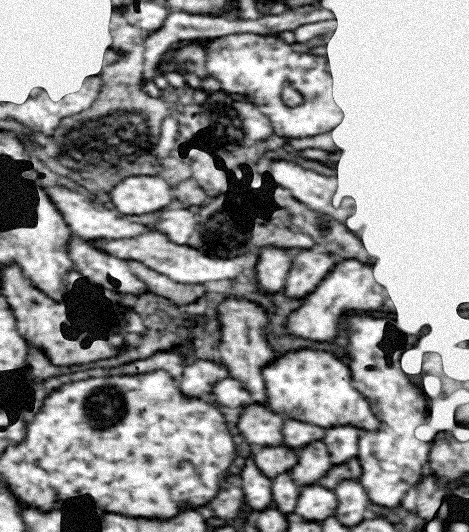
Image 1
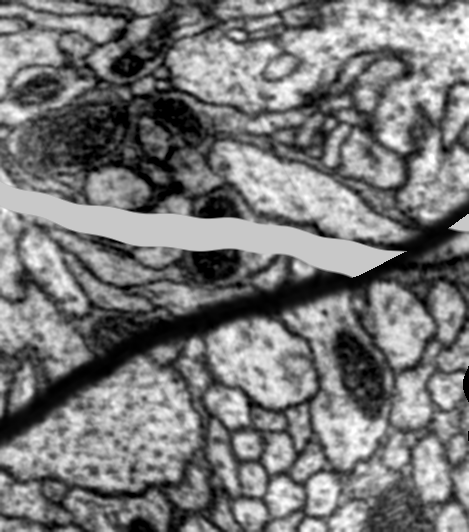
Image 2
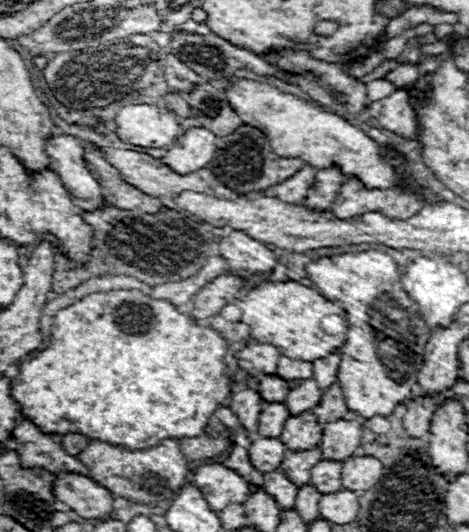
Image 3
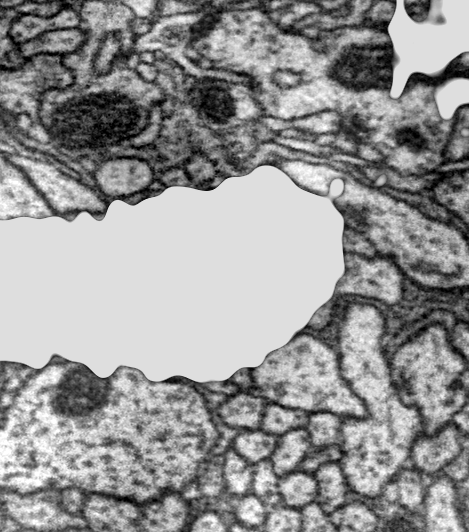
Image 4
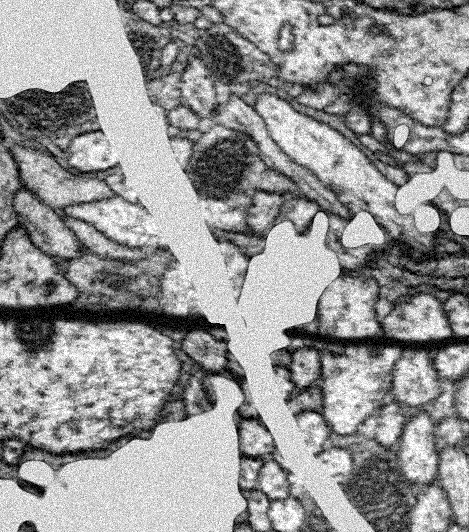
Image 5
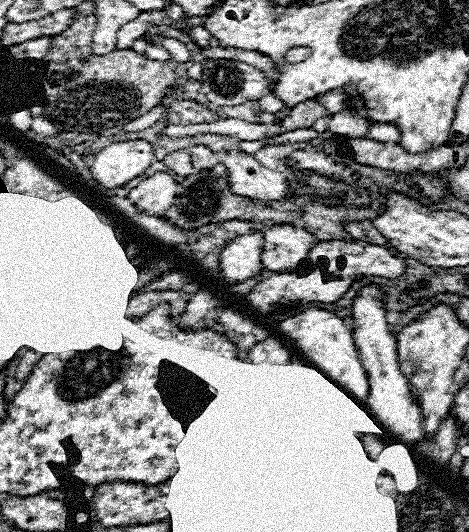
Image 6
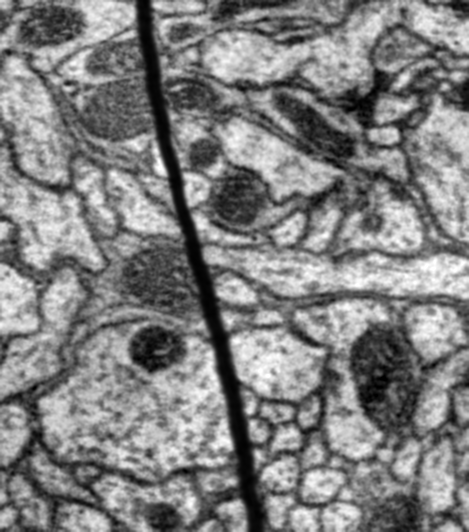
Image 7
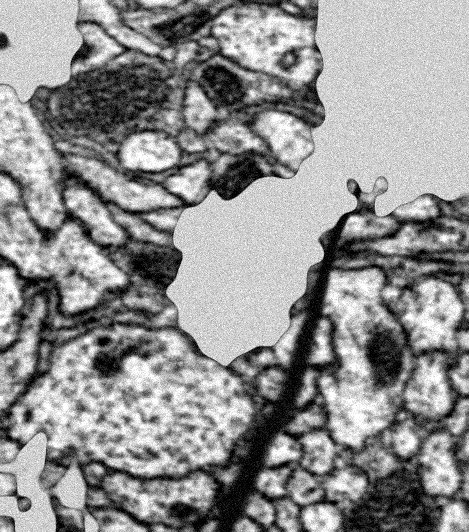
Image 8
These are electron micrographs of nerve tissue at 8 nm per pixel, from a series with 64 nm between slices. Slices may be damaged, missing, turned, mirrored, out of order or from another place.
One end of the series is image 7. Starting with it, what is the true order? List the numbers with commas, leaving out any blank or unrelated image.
7, 3, 2, 8, 5, 1, 4, 6

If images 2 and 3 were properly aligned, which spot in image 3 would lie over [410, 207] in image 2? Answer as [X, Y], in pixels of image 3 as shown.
[431, 161]

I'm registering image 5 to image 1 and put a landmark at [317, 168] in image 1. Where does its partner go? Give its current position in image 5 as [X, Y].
[307, 118]

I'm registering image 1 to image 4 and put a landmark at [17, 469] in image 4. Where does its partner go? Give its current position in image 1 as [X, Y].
[35, 491]

